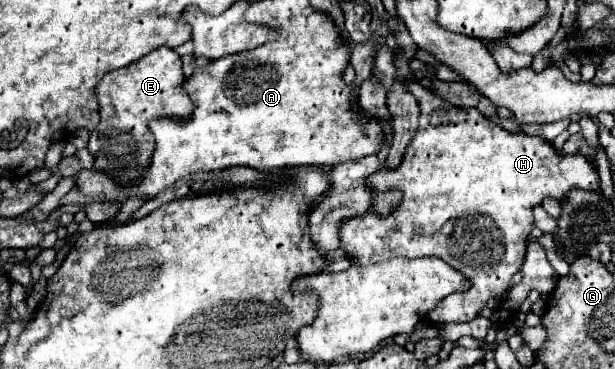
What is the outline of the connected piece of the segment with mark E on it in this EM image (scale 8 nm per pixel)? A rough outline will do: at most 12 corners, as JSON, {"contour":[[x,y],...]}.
{"contour":[[171,48],[105,74],[95,170],[119,186],[143,178],[149,122],[187,120]]}

